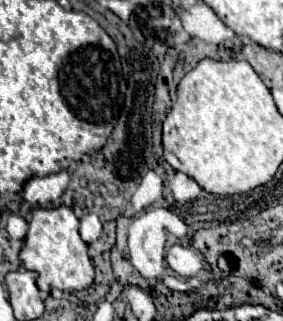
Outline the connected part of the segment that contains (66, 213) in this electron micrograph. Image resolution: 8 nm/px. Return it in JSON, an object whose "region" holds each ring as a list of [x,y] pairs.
{"region":[[[67,206],[33,208],[29,232],[19,258],[27,270],[39,274],[37,286],[41,291],[59,289],[79,292],[93,282],[93,262],[87,254],[87,244],[79,236],[79,220]]]}

